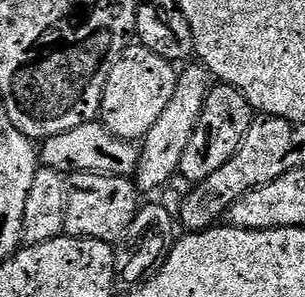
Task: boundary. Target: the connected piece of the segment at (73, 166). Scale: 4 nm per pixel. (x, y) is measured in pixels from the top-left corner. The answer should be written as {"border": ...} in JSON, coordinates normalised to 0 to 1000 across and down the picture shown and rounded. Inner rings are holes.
{"border":[[[315,401],[279,414],[266,428],[239,428],[239,441],[200,441],[200,455],[174,455],[138,478],[134,542],[151,566],[180,569],[210,589],[236,576],[252,582],[341,582],[348,596],[423,596],[439,599],[456,572],[456,508],[459,492],[436,475],[397,468],[344,431],[334,404]]]}

